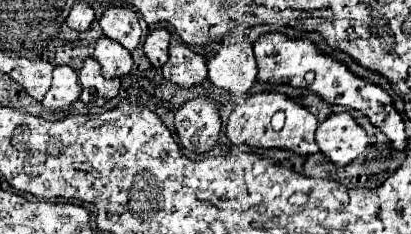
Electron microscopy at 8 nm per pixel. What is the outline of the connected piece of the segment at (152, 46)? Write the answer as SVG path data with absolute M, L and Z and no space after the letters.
M155 28L145 38L145 48L143 50L145 50L147 58L151 60L151 64L155 68L161 68L169 58L169 52L167 52L169 38L171 38L171 34L165 28Z

